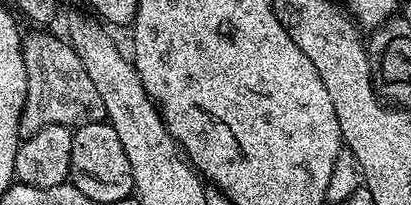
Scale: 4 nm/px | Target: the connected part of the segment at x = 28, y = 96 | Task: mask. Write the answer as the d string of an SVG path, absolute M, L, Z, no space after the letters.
M35 32L39 34L26 35L23 38L23 59L25 60L25 76L27 77L27 91L25 92L25 104L19 121L19 132L23 138L33 136L46 126L65 126L78 128L90 122L101 122L106 119L107 109L101 100L101 92L97 92L93 80L89 80L89 72L85 72L85 64L77 56L74 46L70 41L58 38L51 32Z

